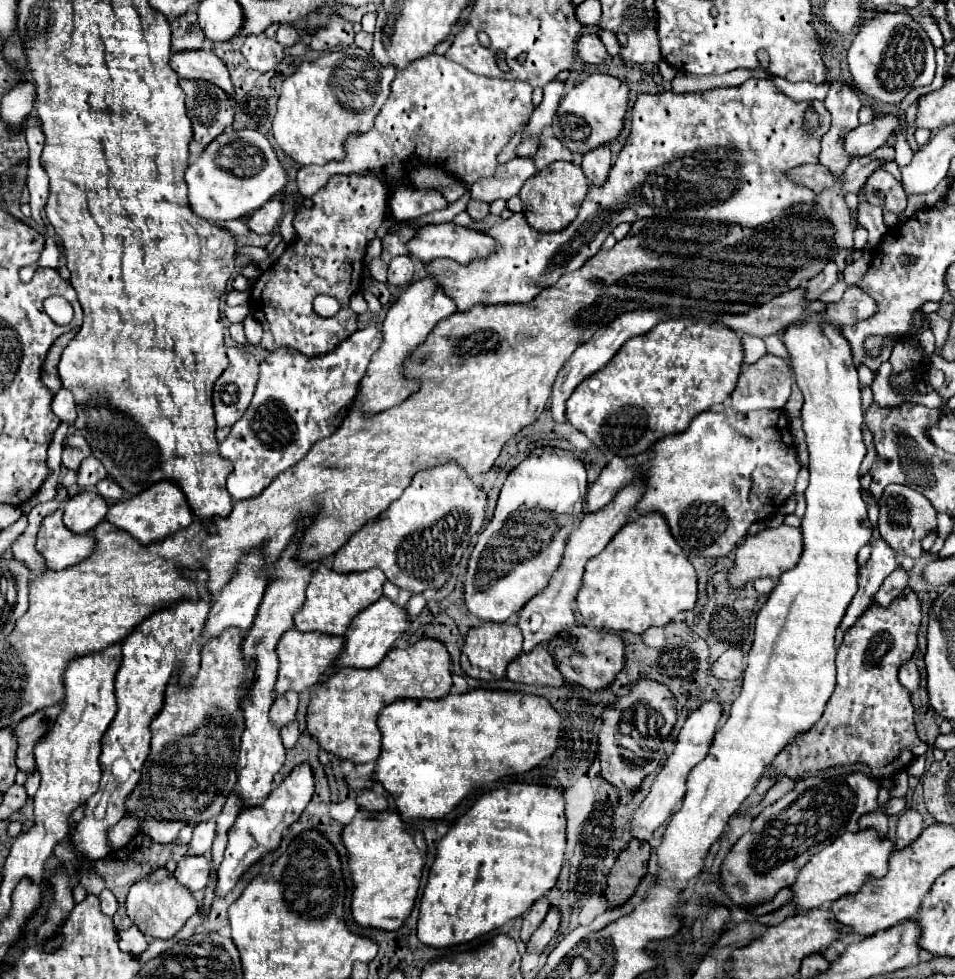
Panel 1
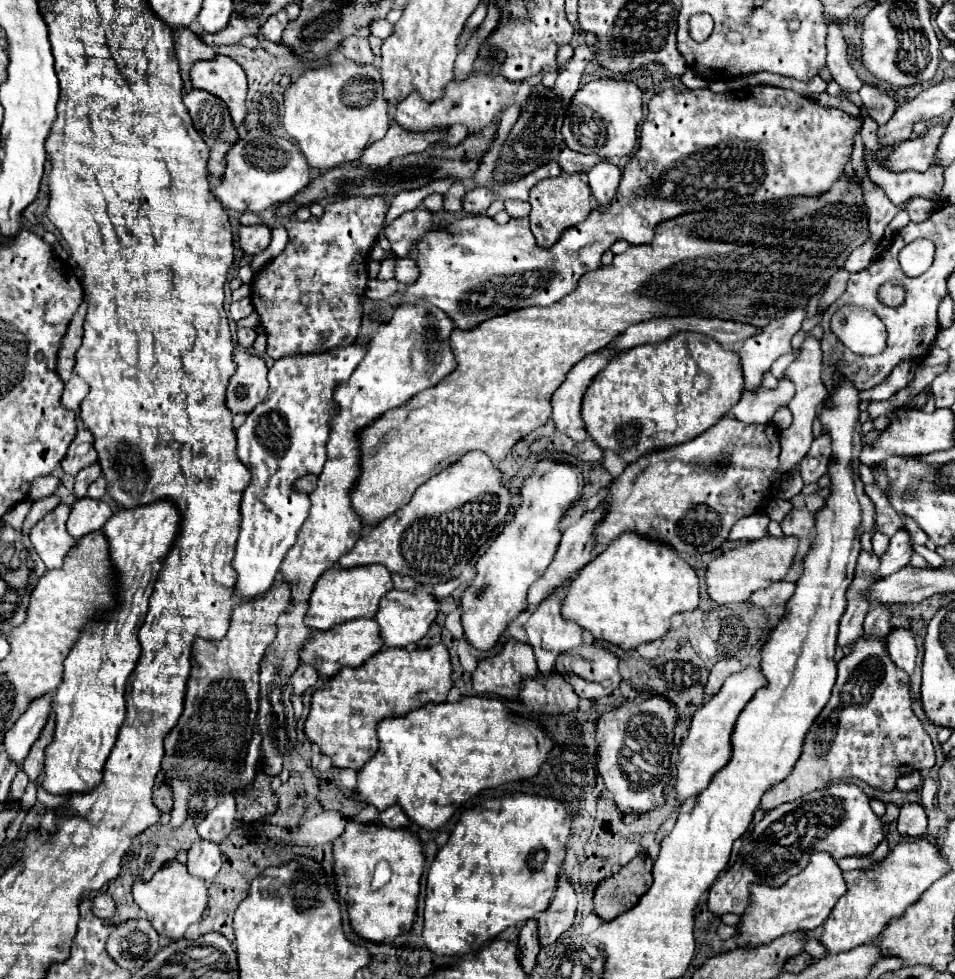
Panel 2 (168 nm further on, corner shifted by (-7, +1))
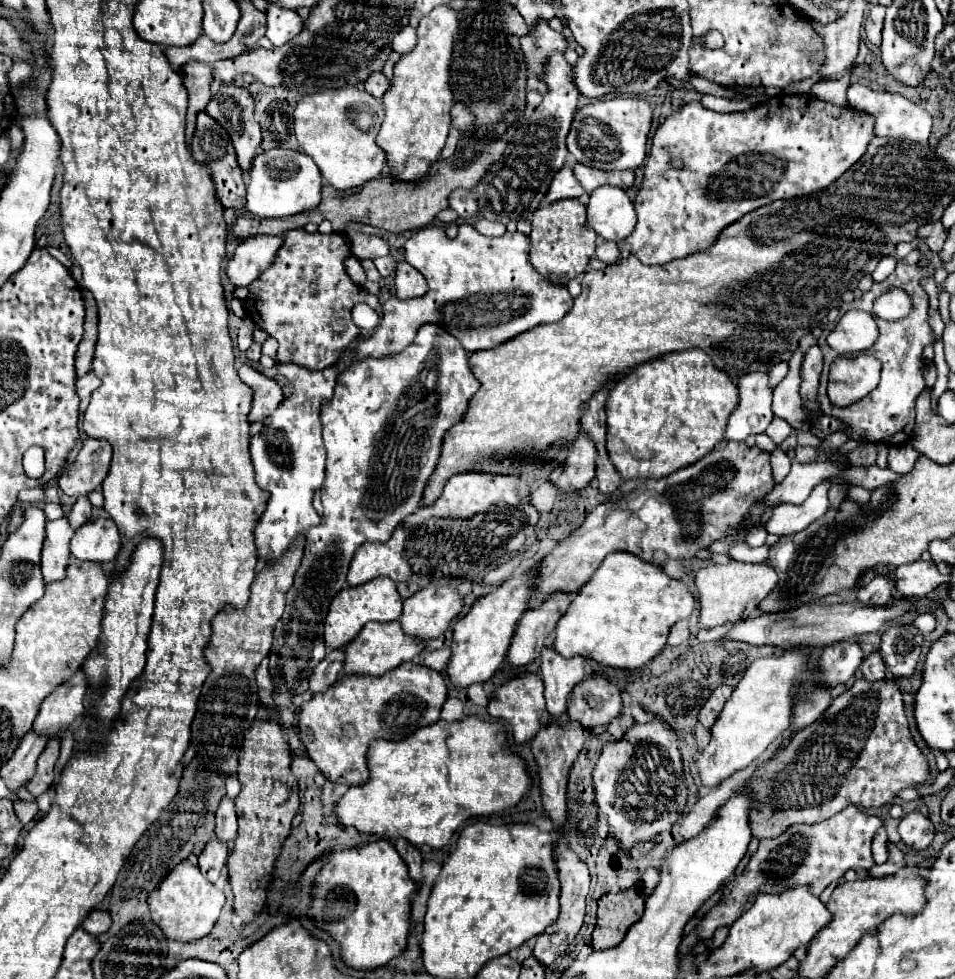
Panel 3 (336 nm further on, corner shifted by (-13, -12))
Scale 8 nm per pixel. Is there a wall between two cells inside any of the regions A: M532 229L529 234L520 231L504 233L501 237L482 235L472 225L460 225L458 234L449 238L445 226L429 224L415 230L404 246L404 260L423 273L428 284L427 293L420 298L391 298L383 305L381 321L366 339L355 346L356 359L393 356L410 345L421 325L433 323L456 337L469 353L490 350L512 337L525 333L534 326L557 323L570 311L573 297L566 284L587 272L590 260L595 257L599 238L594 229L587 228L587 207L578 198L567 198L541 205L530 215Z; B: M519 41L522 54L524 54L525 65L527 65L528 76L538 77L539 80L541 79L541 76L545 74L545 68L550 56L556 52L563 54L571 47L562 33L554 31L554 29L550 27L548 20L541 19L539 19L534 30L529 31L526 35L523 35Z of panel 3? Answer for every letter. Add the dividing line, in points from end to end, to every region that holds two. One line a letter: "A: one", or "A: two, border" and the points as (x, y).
A: two, border (529, 234), (529, 261), (533, 268), (539, 274), (565, 285)
B: one

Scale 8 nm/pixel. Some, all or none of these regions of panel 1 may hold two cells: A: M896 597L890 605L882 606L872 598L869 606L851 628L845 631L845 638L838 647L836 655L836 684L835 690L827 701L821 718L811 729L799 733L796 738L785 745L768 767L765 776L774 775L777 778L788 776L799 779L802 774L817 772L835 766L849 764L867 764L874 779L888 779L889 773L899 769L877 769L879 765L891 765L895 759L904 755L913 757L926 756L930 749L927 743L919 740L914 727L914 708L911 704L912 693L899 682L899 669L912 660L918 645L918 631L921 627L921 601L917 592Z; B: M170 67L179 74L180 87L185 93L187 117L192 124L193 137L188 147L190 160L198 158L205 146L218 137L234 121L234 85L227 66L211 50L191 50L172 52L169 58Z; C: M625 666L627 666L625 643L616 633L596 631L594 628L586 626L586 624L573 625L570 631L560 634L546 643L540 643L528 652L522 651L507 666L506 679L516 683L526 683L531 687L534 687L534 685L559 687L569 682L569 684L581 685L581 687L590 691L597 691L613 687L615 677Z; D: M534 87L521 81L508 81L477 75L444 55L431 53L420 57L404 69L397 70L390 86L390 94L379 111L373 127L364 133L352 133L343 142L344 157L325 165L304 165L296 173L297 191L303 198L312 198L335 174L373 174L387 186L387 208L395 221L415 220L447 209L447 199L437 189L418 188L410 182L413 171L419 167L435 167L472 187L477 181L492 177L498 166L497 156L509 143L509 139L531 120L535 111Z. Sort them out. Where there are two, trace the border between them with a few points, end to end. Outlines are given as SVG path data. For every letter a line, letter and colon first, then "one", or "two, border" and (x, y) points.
A: one
B: two, border (180, 78), (208, 80), (216, 84), (231, 98)
C: two, border (545, 643), (556, 667), (566, 681)
D: one

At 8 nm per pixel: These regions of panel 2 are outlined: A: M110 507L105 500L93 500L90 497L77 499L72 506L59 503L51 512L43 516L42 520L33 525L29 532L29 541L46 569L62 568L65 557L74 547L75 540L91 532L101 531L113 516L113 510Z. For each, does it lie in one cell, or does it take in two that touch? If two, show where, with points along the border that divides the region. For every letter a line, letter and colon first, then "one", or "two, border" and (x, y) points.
A: two, border (71, 506), (66, 520), (66, 531), (75, 539)

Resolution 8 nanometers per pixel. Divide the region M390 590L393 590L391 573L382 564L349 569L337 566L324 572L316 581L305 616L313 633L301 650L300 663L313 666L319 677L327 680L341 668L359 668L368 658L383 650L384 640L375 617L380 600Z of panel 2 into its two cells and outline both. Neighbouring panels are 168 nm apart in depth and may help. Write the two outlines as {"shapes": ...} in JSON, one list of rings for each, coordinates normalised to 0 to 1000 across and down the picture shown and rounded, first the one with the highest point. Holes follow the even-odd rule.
{"shapes":[[[[400,576],[372,578],[365,581],[355,578],[348,580],[331,593],[319,629],[320,637],[328,645],[340,646],[349,639],[373,631],[393,631],[398,613],[408,603],[412,603],[409,585]]],[[[373,631],[359,635],[336,646],[328,645],[327,651],[318,659],[314,668],[314,677],[323,678],[334,687],[337,695],[346,694],[357,682],[376,682],[395,666],[402,663],[402,654],[396,635],[393,631]]]]}

